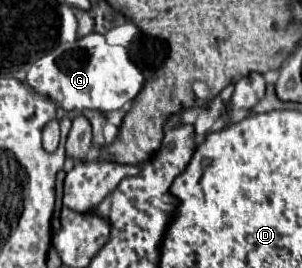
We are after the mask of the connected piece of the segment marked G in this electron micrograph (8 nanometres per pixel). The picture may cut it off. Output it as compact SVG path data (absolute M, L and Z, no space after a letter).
M88 34L70 44L60 44L46 56L38 58L26 72L26 84L42 98L52 100L66 112L118 110L132 102L142 88L142 72L130 62L126 48L106 44L102 34Z

